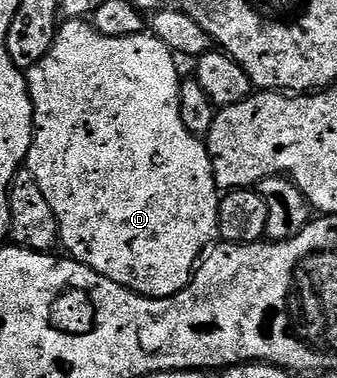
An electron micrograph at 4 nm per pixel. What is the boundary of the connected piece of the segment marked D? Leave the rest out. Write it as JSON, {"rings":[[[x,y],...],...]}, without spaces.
{"rings":[[[64,19],[56,32],[56,40],[50,49],[50,53],[46,53],[46,57],[42,57],[42,61],[38,61],[38,65],[34,65],[26,73],[28,92],[32,98],[32,125],[34,128],[32,144],[28,150],[28,158],[26,160],[26,171],[27,174],[34,177],[38,189],[42,189],[42,194],[45,195],[46,201],[50,201],[50,209],[54,209],[54,217],[58,217],[58,225],[60,226],[59,246],[61,248],[65,247],[68,250],[65,252],[82,265],[86,265],[98,273],[102,273],[102,277],[110,277],[110,281],[114,281],[118,285],[122,285],[139,295],[150,295],[153,297],[176,295],[182,289],[186,289],[188,282],[191,281],[198,264],[201,262],[202,256],[217,242],[220,233],[218,209],[220,208],[222,192],[214,181],[214,169],[212,168],[212,158],[208,152],[207,142],[201,136],[190,133],[190,129],[186,129],[186,125],[182,125],[182,113],[180,112],[180,84],[182,82],[182,74],[180,75],[179,69],[176,68],[176,62],[178,62],[178,59],[173,51],[165,43],[158,41],[155,35],[151,33],[141,33],[131,35],[130,37],[106,37],[102,33],[98,33],[91,22],[82,19]]]}

